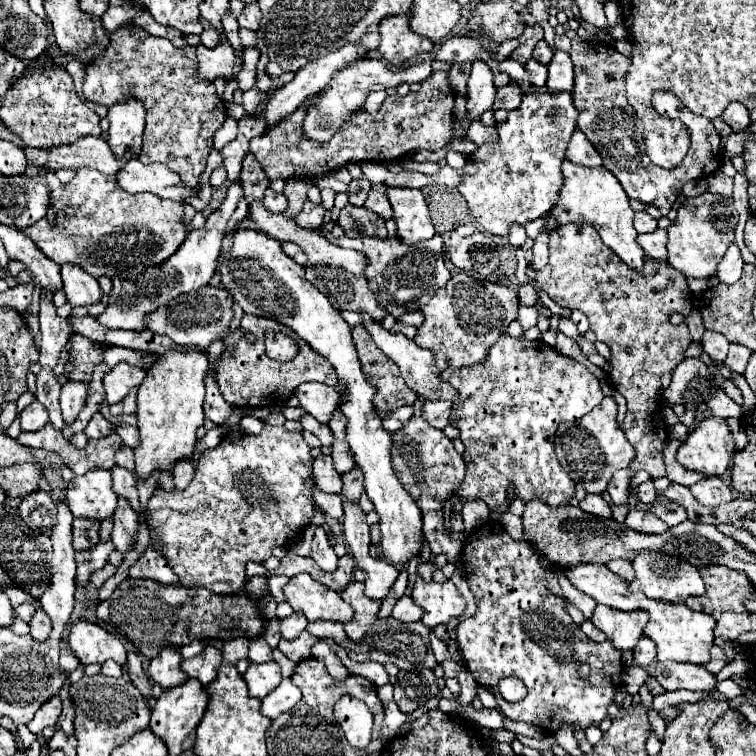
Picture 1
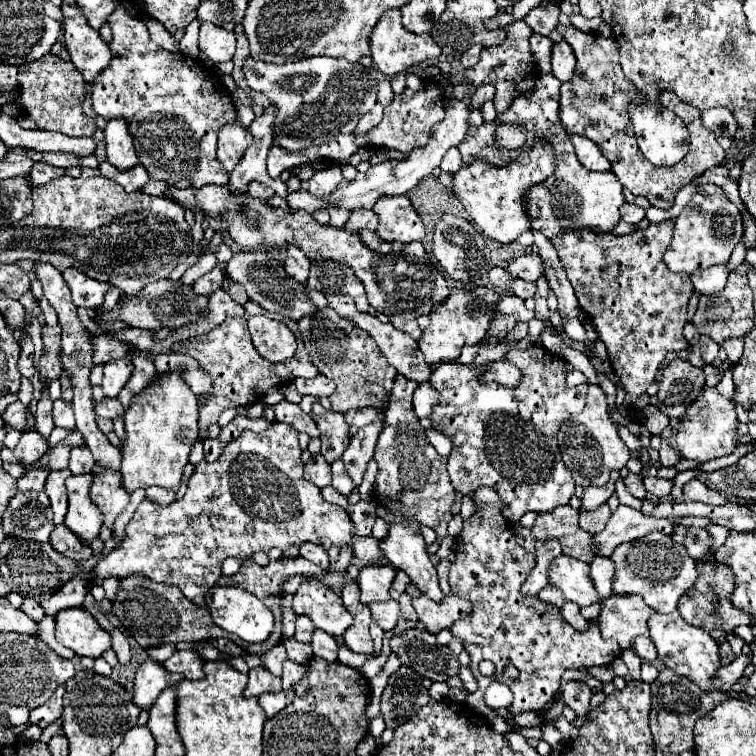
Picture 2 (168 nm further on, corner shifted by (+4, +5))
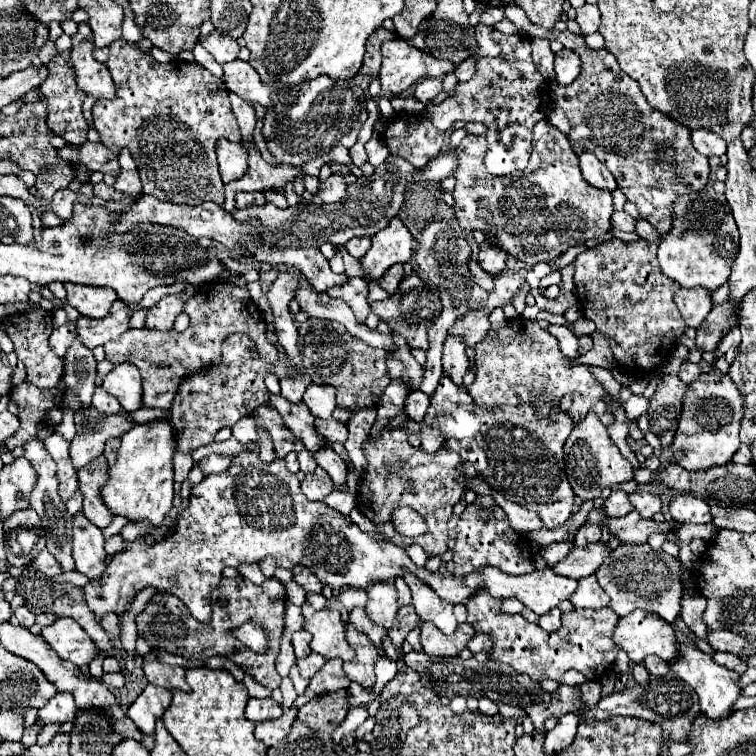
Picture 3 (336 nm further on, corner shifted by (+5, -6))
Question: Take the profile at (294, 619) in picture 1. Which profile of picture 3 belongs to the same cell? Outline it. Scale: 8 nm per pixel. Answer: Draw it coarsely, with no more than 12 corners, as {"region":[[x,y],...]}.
{"region":[[305,629],[293,633],[297,657],[311,655],[311,633]]}

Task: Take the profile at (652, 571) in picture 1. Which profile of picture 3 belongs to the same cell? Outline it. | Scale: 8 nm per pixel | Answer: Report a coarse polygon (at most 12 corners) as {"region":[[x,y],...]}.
{"region":[[619,545],[595,571],[619,615],[645,609],[673,623],[679,559]]}

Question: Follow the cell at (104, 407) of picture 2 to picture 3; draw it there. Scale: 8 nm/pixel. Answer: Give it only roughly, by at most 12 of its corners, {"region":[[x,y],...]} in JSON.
{"region":[[103,387],[93,393],[93,407],[99,413],[121,411],[117,399]]}

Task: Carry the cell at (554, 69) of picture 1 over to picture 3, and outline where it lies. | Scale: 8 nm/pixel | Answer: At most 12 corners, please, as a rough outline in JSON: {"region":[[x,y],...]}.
{"region":[[571,49],[555,53],[555,79],[569,85],[579,77],[581,61]]}

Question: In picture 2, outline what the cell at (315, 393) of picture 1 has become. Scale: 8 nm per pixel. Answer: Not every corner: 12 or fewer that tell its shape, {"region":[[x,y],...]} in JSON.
{"region":[[326,376],[312,380],[296,378],[296,390],[312,396],[330,396],[334,392],[332,380]]}

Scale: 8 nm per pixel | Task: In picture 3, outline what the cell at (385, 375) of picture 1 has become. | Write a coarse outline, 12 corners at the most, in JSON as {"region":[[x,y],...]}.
{"region":[[307,319],[299,351],[337,403],[375,407],[391,383],[385,349],[341,323]]}

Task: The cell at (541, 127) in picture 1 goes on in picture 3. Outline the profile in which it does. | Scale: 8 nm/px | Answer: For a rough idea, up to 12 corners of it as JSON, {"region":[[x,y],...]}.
{"region":[[491,237],[479,251],[481,269],[497,277],[509,255]]}

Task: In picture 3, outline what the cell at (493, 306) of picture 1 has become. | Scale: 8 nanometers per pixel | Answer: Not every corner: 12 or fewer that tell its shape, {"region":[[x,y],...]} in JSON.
{"region":[[447,337],[443,371],[455,385],[463,385],[469,369],[465,343]]}

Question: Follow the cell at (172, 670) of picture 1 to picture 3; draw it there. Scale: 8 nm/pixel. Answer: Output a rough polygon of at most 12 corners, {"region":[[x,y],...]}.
{"region":[[155,685],[135,699],[127,715],[143,735],[171,703],[171,691]]}

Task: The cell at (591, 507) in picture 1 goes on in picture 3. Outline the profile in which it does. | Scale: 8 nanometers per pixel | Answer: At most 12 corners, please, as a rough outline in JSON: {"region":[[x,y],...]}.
{"region":[[587,523],[577,531],[573,545],[599,543],[601,529]]}

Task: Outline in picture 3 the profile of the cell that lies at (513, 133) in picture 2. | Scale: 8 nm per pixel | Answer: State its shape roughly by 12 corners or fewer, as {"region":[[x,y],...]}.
{"region":[[493,31],[477,59],[425,115],[437,131],[483,123],[491,175],[529,163],[551,109],[527,35]]}

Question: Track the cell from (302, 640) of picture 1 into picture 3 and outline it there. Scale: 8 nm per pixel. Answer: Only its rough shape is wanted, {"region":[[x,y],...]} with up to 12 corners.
{"region":[[291,667],[289,679],[297,695],[303,695],[309,679],[299,675],[297,667]]}

